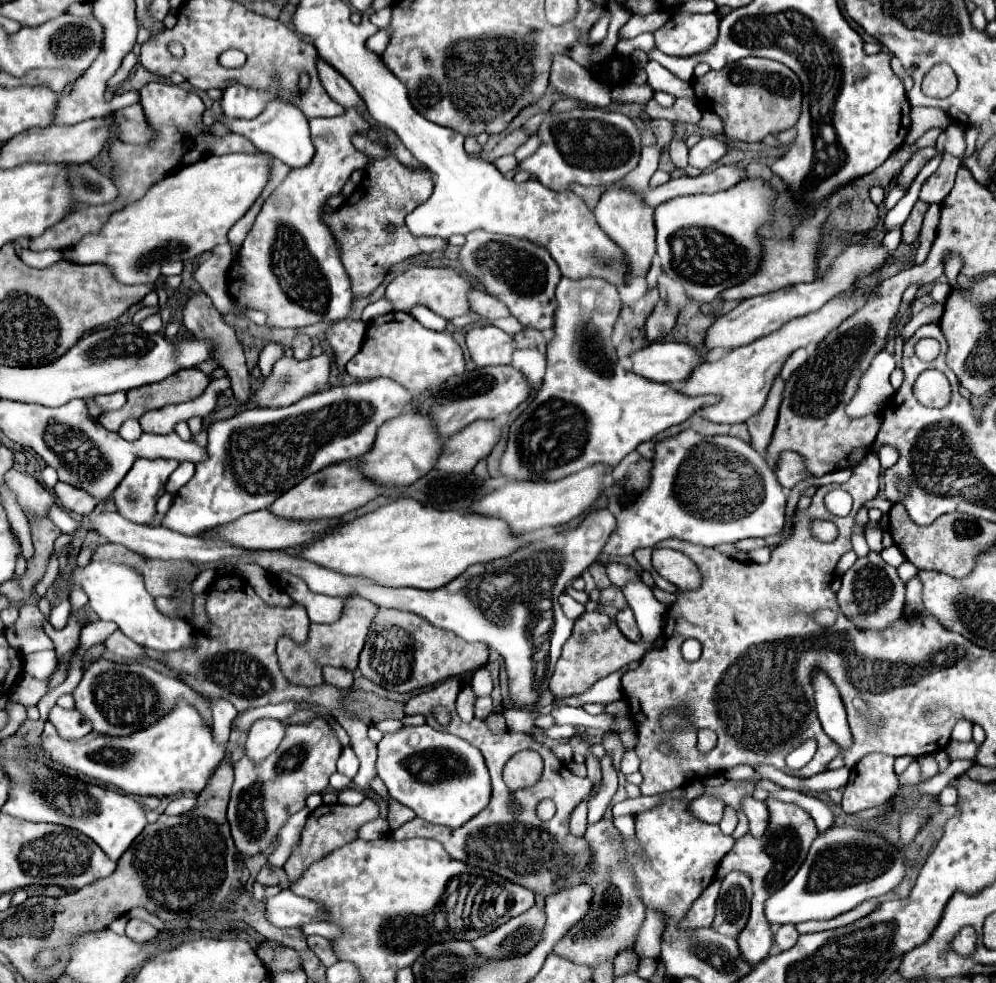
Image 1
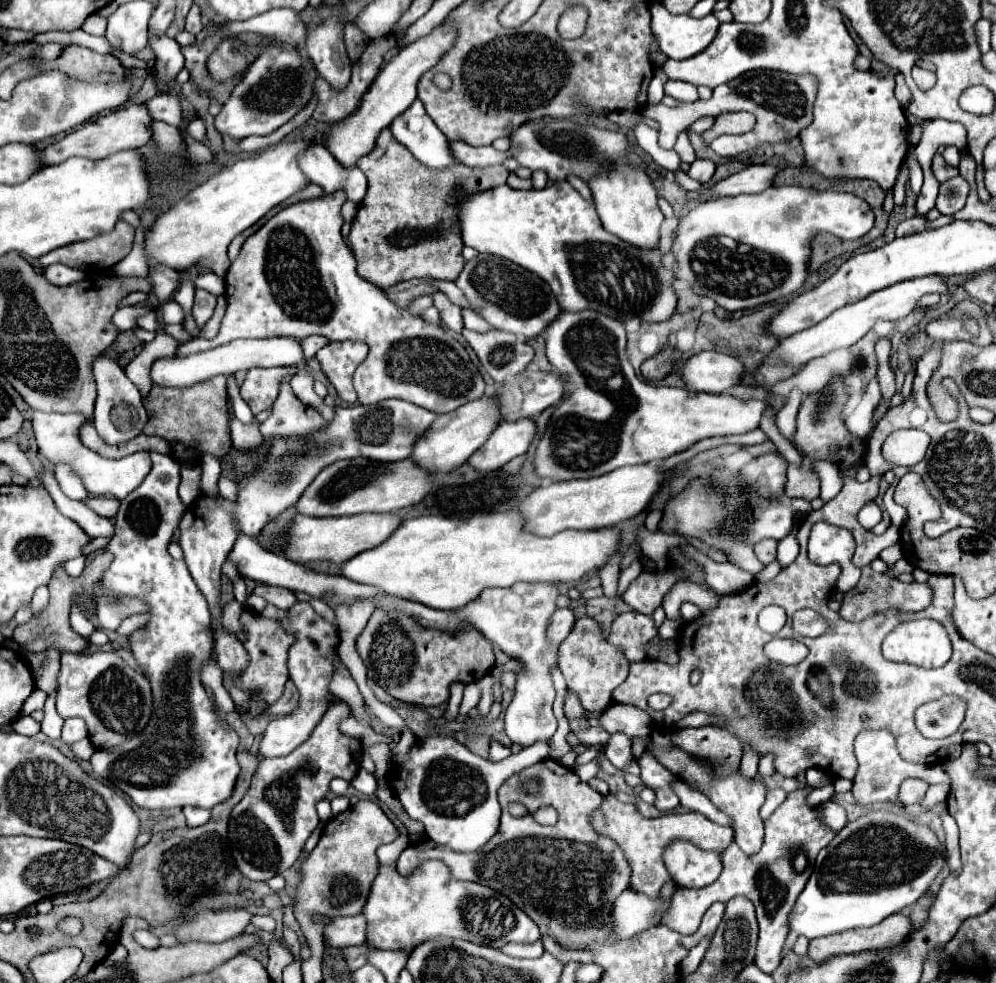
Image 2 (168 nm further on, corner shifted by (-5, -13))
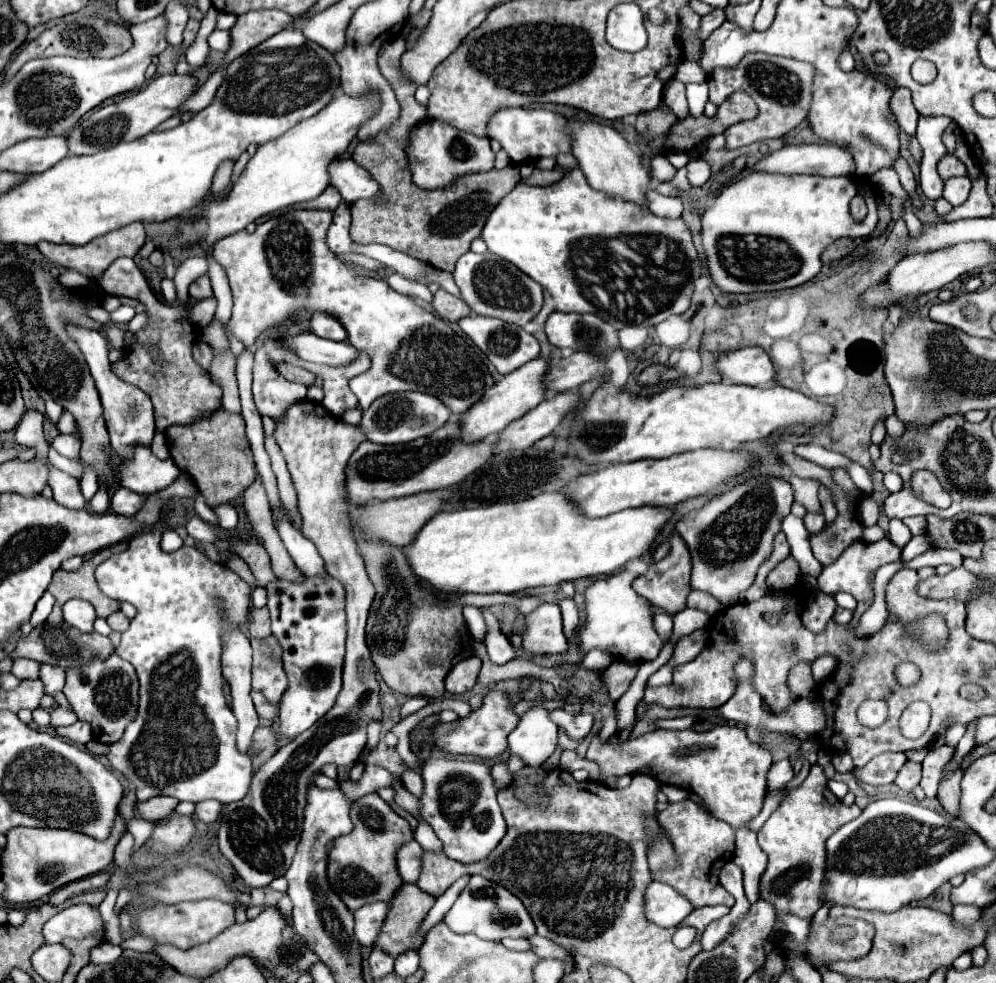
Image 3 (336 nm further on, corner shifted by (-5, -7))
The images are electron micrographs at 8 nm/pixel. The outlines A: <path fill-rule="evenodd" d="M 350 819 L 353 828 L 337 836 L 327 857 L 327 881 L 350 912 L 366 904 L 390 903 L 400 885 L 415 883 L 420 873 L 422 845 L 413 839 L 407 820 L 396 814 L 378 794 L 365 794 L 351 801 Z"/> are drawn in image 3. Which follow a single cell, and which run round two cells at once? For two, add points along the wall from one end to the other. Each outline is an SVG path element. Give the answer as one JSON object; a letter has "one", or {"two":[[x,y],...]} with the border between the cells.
{"A":{"two":[[412,839],[403,843],[394,854],[397,874],[403,882]]}}

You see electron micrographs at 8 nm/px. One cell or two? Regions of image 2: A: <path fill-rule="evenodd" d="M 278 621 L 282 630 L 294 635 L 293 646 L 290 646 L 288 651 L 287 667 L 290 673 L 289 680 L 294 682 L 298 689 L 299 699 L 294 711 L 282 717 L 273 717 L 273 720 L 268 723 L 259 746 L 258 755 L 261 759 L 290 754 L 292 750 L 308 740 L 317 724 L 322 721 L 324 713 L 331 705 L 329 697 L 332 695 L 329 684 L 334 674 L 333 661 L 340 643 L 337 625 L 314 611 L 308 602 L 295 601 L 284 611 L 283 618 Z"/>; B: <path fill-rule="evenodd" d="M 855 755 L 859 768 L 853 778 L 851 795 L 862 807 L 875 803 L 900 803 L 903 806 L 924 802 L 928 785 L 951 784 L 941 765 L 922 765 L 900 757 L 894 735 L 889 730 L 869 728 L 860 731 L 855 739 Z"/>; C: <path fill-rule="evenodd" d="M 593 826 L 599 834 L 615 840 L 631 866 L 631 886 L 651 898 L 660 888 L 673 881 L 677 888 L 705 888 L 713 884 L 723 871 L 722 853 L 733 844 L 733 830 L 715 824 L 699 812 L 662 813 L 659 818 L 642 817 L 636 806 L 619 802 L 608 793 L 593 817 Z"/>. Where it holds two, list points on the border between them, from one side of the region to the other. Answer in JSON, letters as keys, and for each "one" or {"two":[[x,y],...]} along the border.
{"A":"one","B":{"two":[[928,784],[917,777],[907,777],[897,791],[898,801]]},"C":{"two":[[721,853],[702,849],[682,839],[672,841],[662,856],[673,880]]}}

